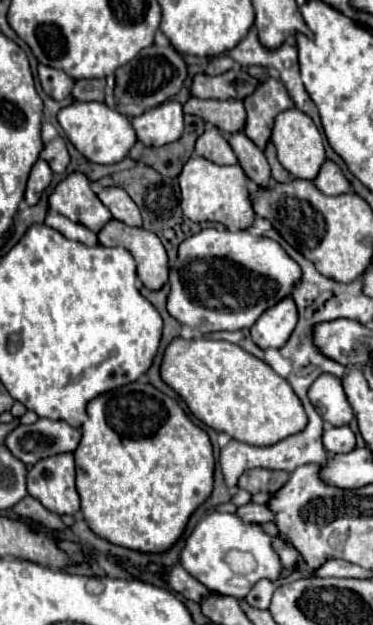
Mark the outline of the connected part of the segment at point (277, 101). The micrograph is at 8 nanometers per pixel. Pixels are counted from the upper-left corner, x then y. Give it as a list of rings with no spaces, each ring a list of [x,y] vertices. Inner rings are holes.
[[[268,76],[266,80],[260,82],[260,86],[256,86],[256,90],[252,90],[252,94],[248,94],[248,98],[244,98],[244,108],[248,114],[244,134],[262,150],[270,138],[274,116],[294,106],[290,96],[286,100],[286,94],[288,92],[284,84],[278,82],[274,76]],[[270,112],[272,112],[272,118],[270,118]]]

